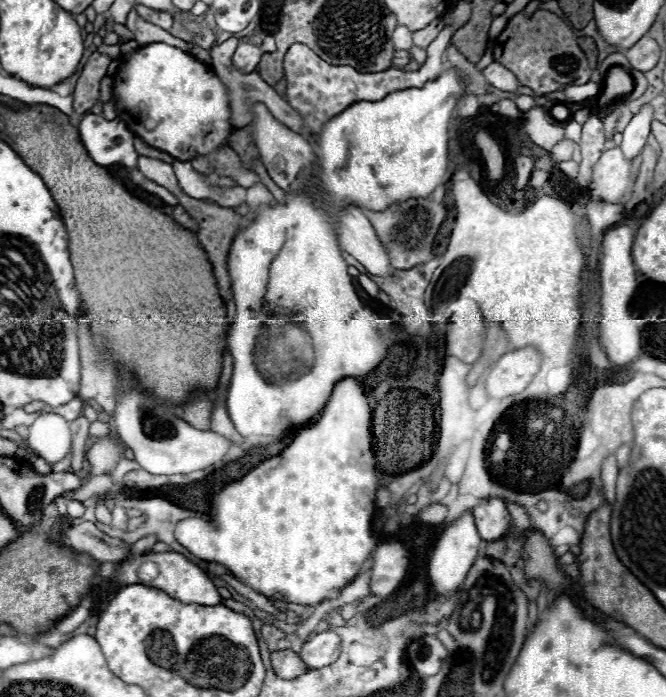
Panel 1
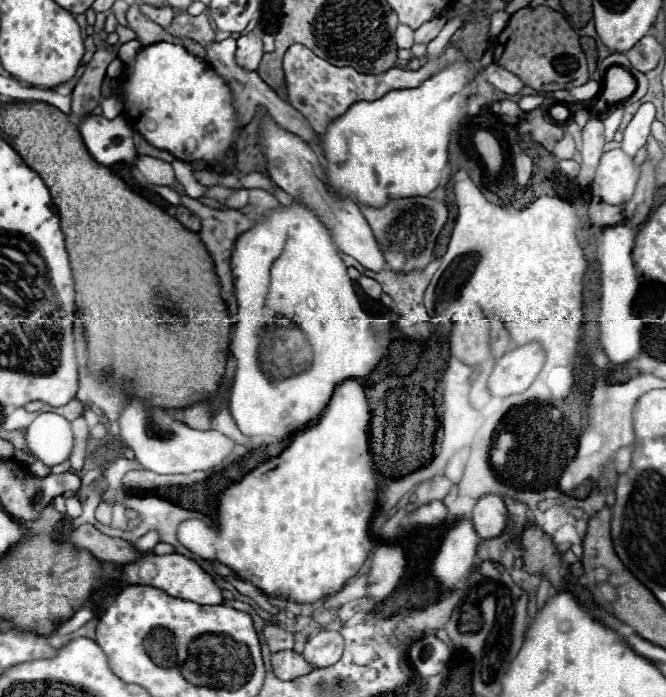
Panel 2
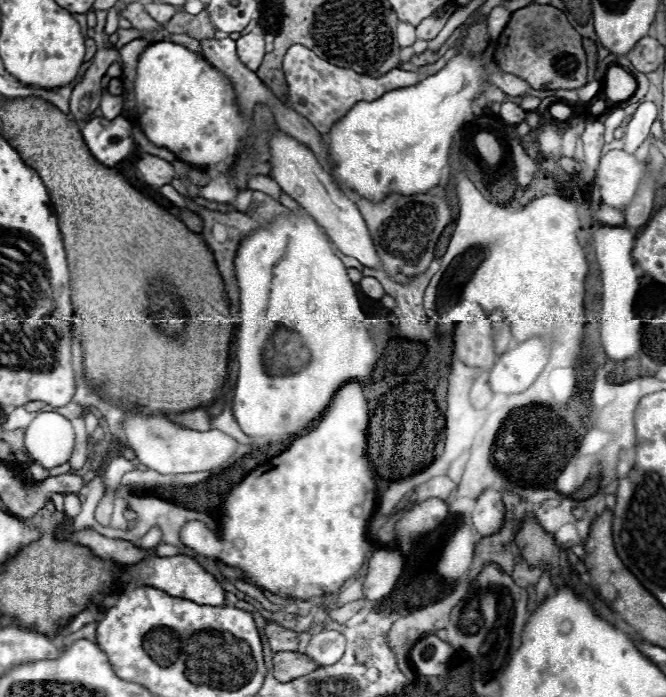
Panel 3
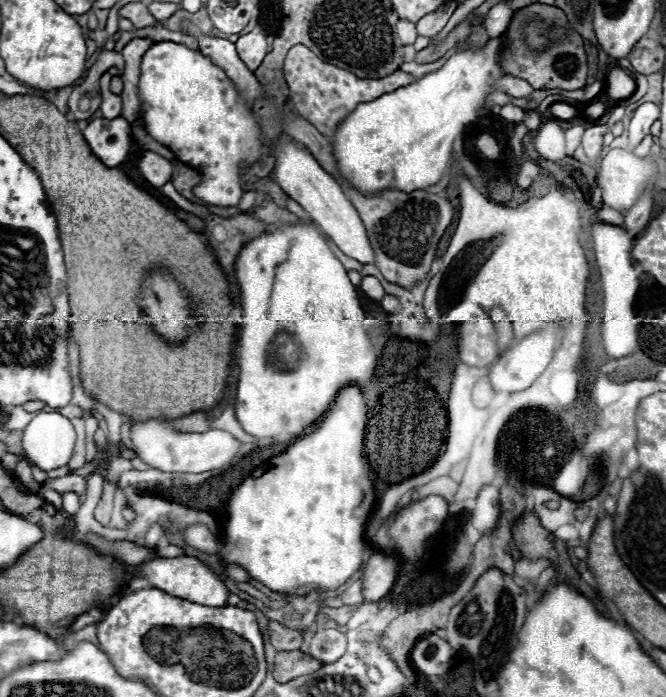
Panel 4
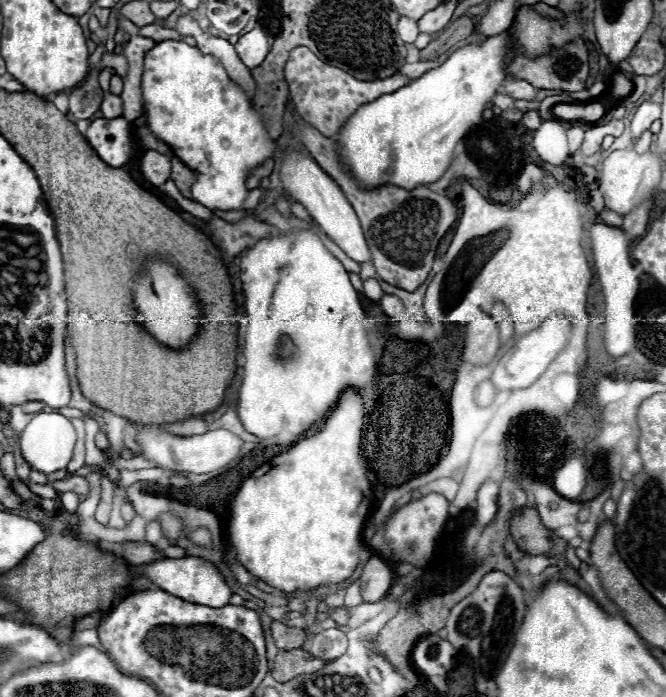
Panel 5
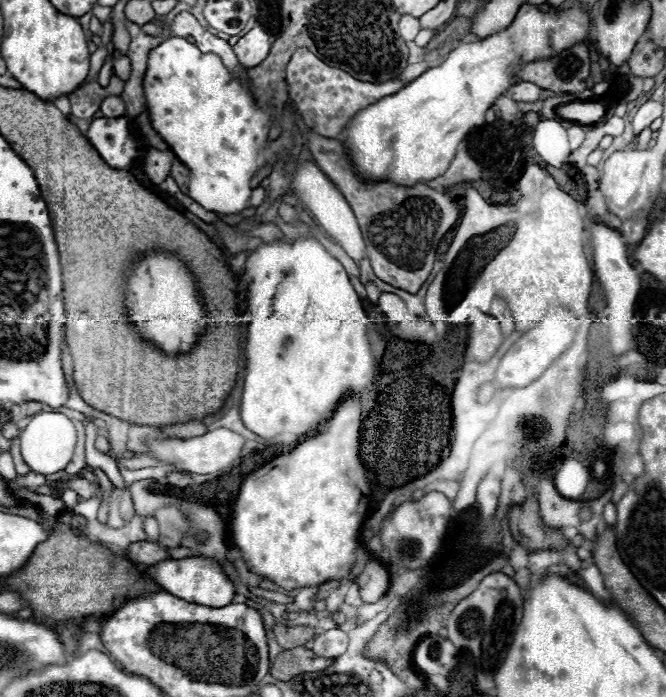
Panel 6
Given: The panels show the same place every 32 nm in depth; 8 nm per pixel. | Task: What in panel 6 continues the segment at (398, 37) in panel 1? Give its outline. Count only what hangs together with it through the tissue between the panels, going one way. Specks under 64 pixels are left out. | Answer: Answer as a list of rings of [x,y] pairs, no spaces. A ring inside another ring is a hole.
[[[402,16],[400,22],[398,22],[398,30],[400,30],[400,36],[406,40],[406,42],[412,42],[420,30],[420,24],[418,24],[418,18],[412,18],[412,16]]]

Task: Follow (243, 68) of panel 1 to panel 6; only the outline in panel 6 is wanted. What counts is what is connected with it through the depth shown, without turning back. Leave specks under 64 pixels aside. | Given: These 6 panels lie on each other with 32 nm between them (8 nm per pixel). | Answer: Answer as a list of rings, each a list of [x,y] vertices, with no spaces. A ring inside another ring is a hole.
[[[254,26],[246,36],[242,36],[236,42],[234,52],[238,54],[238,60],[246,68],[254,68],[268,56],[268,52],[270,52],[270,36],[260,26]]]

